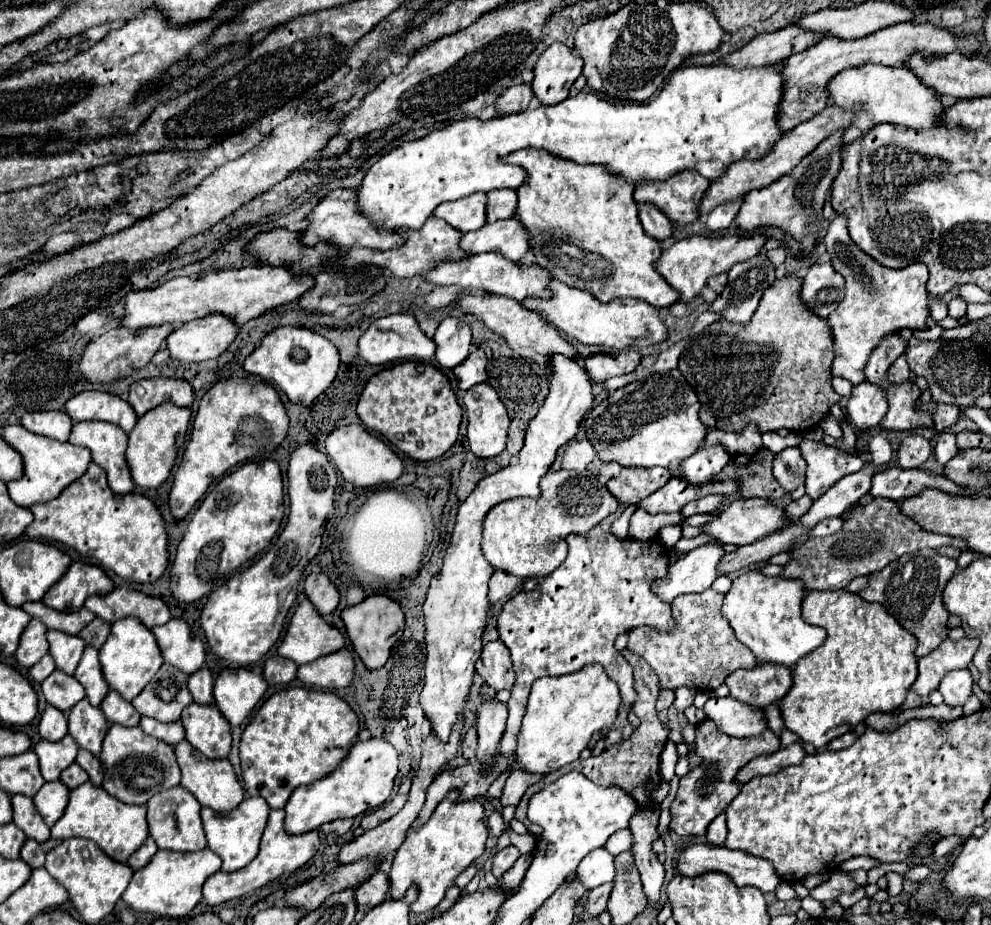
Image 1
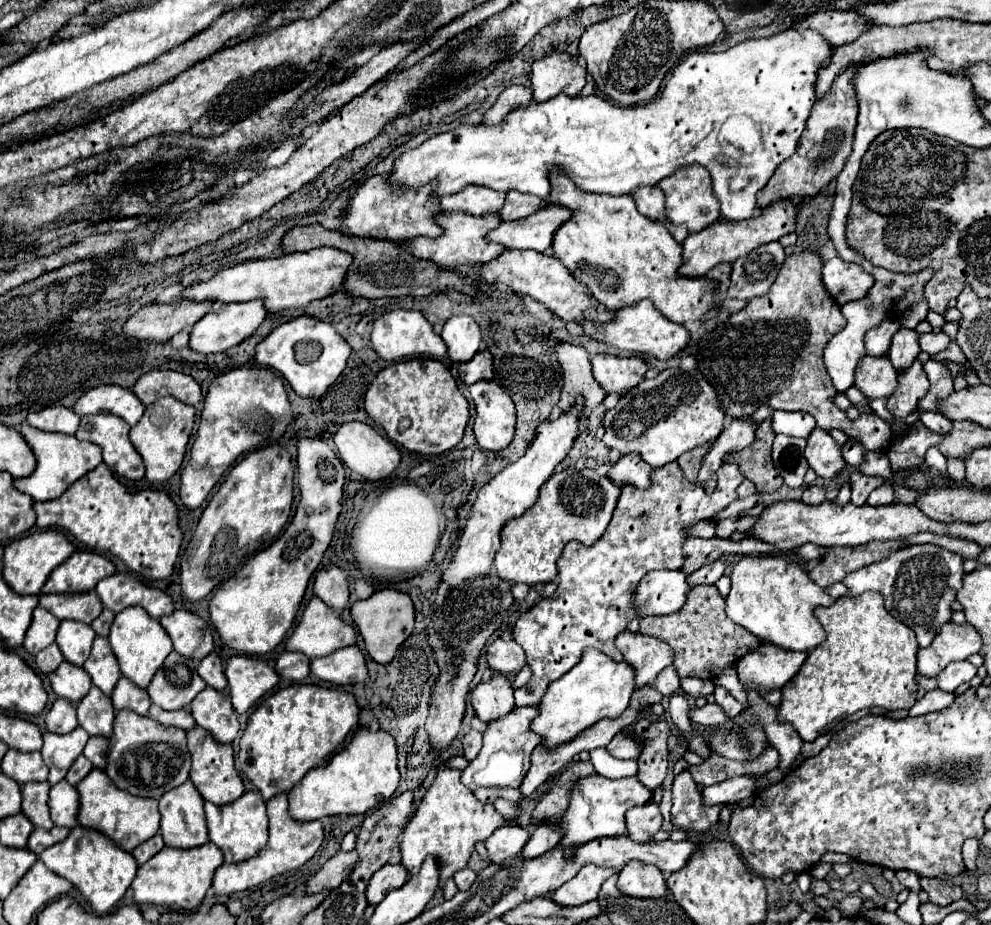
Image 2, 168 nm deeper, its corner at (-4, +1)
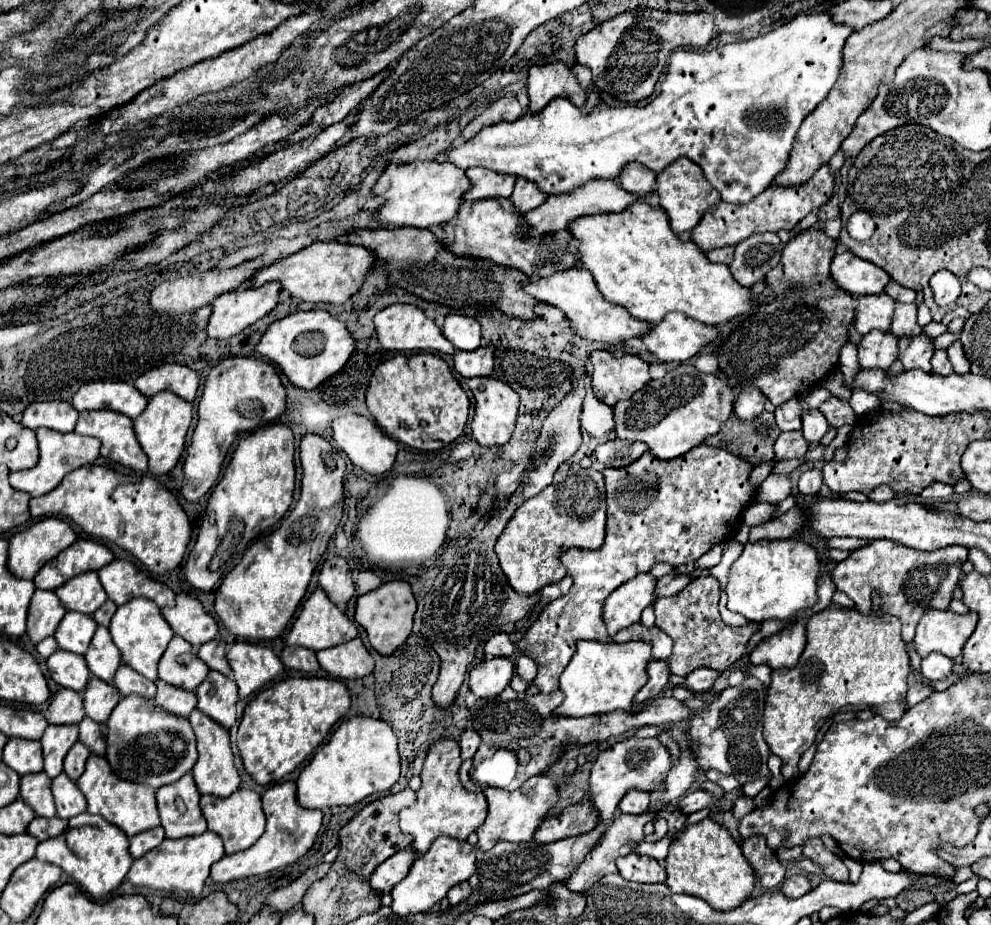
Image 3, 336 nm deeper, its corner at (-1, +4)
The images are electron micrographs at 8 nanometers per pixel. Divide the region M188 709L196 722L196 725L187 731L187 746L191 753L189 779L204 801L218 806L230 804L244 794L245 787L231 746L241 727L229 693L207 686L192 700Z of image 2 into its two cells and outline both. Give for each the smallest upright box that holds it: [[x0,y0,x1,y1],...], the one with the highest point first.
[[188,686,240,744],[187,725,244,806]]

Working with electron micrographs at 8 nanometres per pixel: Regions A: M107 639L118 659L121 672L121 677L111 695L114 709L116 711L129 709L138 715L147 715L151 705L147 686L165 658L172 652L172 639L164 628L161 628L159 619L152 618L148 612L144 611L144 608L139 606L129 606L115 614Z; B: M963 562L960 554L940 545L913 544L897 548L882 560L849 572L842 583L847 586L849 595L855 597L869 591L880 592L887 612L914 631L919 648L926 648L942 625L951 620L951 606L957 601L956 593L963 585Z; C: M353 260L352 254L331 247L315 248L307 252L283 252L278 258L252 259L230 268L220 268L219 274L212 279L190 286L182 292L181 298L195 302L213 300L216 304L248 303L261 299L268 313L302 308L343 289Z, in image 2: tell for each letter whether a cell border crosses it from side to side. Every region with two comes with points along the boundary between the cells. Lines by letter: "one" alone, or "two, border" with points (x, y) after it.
A: two, border (121, 675), (125, 675), (132, 682), (146, 689)
B: one
C: one

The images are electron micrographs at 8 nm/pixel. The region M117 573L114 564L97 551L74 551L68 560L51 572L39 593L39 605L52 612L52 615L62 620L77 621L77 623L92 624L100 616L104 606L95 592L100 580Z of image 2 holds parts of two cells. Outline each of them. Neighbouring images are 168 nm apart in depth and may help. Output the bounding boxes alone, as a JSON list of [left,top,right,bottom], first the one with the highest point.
[[41,551,117,594],[39,591,104,624]]

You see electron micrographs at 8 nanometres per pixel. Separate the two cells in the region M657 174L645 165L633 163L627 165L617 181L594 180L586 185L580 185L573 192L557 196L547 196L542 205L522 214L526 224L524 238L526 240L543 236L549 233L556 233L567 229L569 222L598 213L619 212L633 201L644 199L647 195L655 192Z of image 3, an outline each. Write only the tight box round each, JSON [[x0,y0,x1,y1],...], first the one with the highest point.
[[617,163,657,199],[522,181,640,240]]

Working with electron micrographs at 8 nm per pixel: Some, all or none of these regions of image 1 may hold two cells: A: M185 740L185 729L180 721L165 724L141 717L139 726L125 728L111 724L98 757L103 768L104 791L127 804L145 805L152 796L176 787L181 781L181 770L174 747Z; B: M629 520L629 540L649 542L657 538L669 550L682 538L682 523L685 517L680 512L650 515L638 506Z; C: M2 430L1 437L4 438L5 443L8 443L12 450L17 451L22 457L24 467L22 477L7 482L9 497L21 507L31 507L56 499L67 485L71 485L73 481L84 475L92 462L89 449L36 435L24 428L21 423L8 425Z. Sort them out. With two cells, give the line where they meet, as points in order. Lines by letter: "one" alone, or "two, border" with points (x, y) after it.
A: two, border (139, 726), (146, 735), (153, 736), (173, 747)
B: two, border (681, 524), (670, 523), (664, 525), (656, 533), (657, 537)
C: one

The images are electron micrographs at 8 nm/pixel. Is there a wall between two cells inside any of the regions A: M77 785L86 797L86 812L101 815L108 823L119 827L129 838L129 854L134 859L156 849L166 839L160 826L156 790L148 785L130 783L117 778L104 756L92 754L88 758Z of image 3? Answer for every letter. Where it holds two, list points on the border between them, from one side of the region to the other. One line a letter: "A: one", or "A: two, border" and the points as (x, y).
A: two, border (159, 826), (142, 830), (129, 838)

